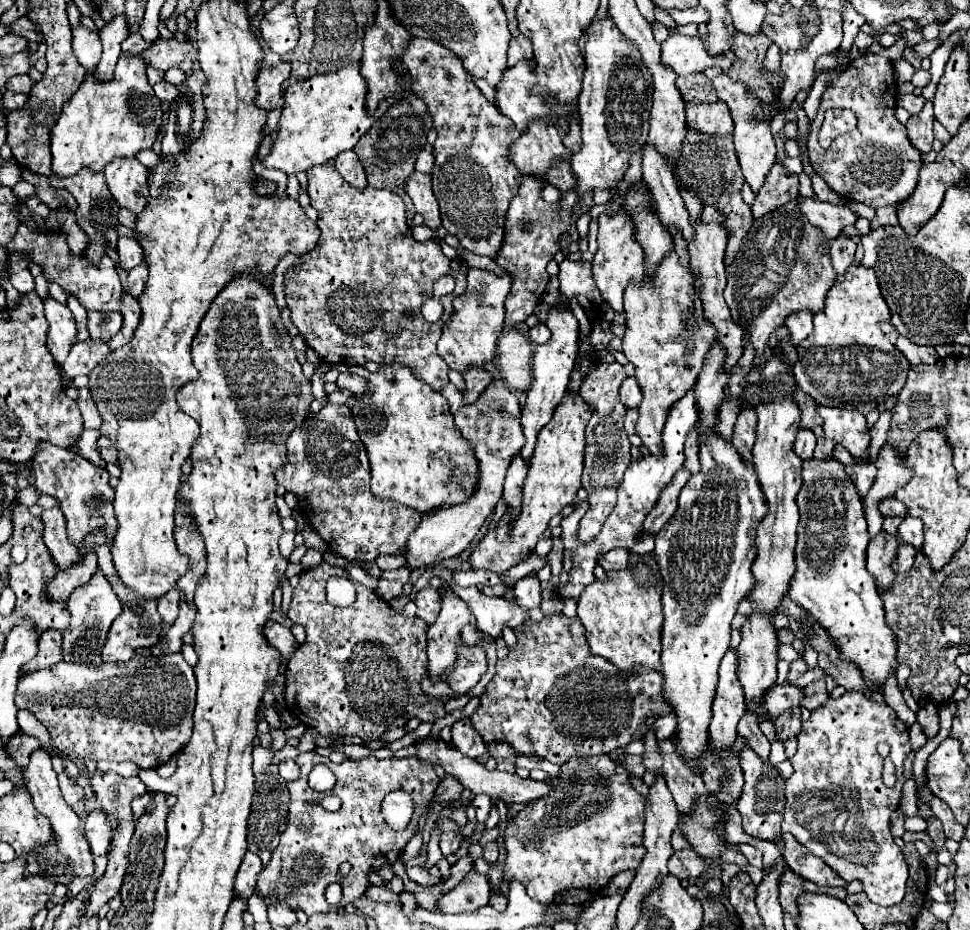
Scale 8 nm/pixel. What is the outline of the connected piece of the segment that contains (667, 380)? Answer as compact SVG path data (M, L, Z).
M675 232L673 238L675 250L659 264L655 276L643 280L639 286L629 284L625 290L627 332L623 336L623 354L635 366L635 378L643 392L643 400L637 408L637 436L653 456L663 454L661 436L669 406L679 402L679 398L695 386L705 354L717 334L703 316L703 304L689 270L687 244Z

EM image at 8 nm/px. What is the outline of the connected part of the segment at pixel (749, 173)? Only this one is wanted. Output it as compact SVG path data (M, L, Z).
M719 74L713 78L713 88L717 90L719 100L723 100L731 110L731 116L735 122L735 130L733 130L735 152L737 152L737 158L739 158L747 184L757 194L757 190L763 186L763 182L775 162L775 140L769 132L769 124L763 120L763 114L757 108L757 96L743 82L735 82L727 74Z

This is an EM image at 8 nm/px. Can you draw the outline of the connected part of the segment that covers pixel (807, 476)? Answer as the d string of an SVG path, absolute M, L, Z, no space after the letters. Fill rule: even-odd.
M835 458L805 460L801 488L797 494L801 514L795 548L797 570L789 586L789 596L819 620L839 644L843 660L859 664L867 686L883 686L885 678L897 666L897 642L885 622L875 578L865 568L869 532L857 488L845 474L845 466Z

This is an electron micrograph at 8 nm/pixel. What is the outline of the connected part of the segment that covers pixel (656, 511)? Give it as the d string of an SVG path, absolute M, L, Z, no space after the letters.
M681 468L681 470L673 476L671 484L663 490L657 506L647 514L647 518L645 518L645 522L643 522L643 532L647 532L647 534L657 534L657 532L671 520L671 516L673 516L675 510L677 510L679 492L681 492L681 488L687 484L689 476L691 476L691 472L685 470L685 468Z

